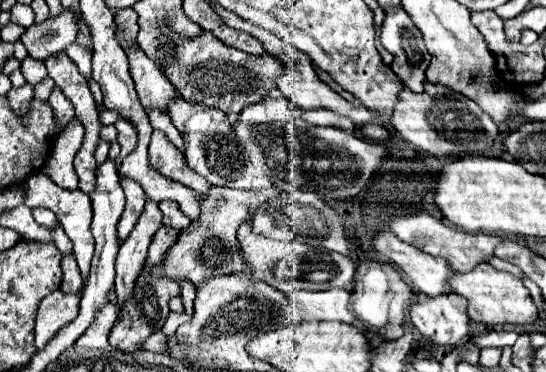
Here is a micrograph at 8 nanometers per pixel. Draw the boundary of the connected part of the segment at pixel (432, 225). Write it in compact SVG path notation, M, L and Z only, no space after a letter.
M417 212L417 216L411 214L411 216L405 216L405 218L395 218L395 220L389 222L389 228L395 236L399 236L401 240L425 250L427 254L445 258L455 272L469 272L477 262L489 262L489 258L493 256L493 246L497 246L501 242L499 236L465 234L463 230L445 226L441 220L433 218L427 212Z

